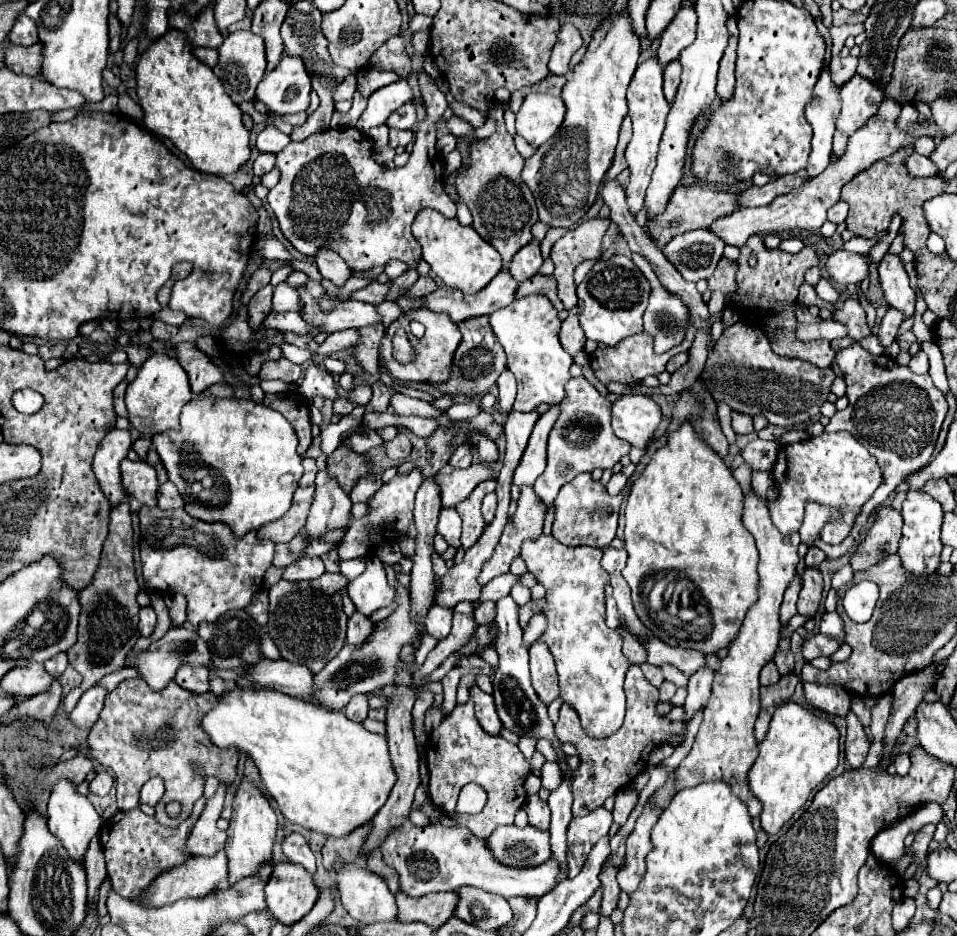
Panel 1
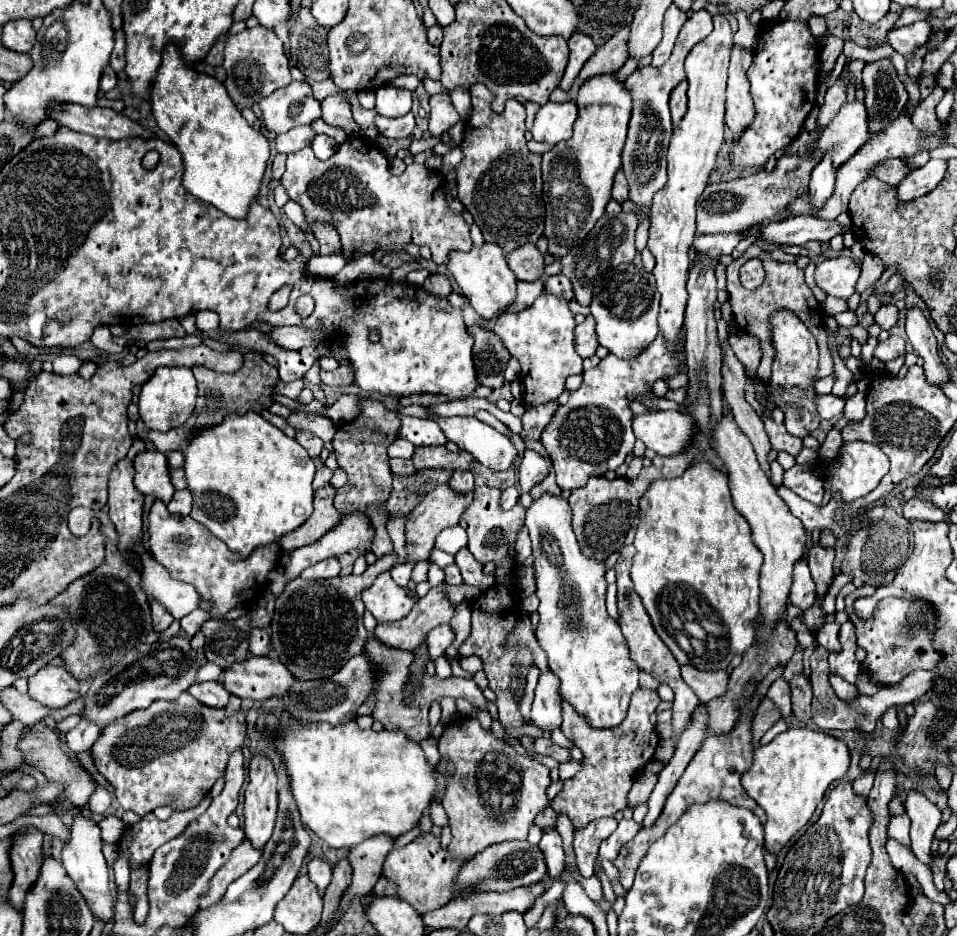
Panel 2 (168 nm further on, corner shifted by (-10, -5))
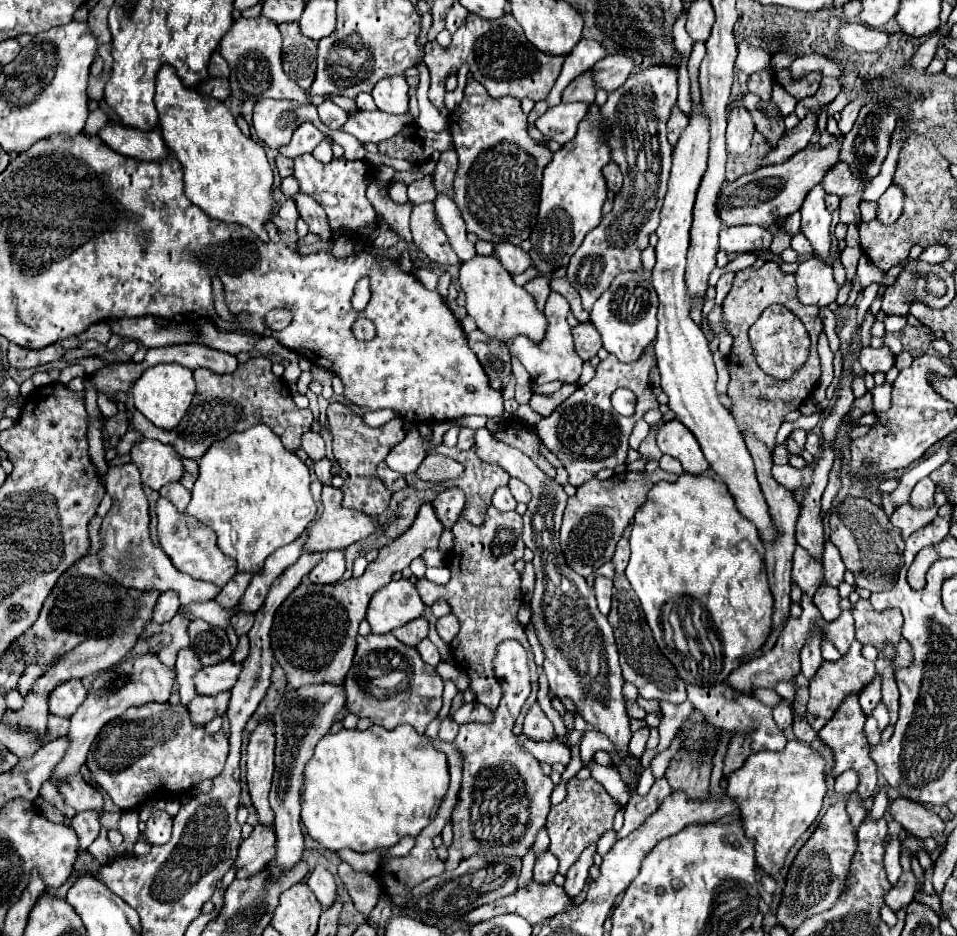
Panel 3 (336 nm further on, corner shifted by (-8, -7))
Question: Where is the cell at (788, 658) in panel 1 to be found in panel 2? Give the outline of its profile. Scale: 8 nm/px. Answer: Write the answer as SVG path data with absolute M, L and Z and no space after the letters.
M804 671L796 673L796 677L790 681L790 689L792 689L792 711L802 721L802 725L806 725L806 721L810 719L810 699L812 699L808 675Z

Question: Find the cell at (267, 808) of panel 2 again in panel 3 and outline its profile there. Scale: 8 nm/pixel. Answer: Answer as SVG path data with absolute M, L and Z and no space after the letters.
M262 719L260 725L252 731L248 743L248 789L252 803L256 807L260 823L268 825L274 821L272 807L268 803L272 773L274 773L274 723L272 719Z

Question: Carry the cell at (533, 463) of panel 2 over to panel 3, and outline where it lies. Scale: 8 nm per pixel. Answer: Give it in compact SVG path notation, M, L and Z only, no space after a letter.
M512 477L510 483L508 483L508 487L510 487L510 491L512 491L512 495L514 495L516 501L520 501L520 503L528 503L530 501L530 489L520 479Z

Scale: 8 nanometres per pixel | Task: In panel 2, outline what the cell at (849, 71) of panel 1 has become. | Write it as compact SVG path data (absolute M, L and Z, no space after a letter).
M842 77L836 79L836 83L826 91L826 97L824 97L824 103L820 107L820 115L818 115L818 125L820 127L826 127L834 115L840 111L840 107L846 103L846 83Z

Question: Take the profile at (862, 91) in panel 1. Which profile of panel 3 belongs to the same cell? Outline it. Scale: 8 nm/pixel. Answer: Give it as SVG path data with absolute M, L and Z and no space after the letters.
M834 137L834 143L826 149L822 149L820 145L808 145L806 149L784 161L784 165L770 165L766 169L756 169L754 173L742 175L734 183L726 185L720 193L718 211L722 223L724 225L754 223L768 227L774 221L792 215L794 211L800 209L806 193L824 179L824 173L832 169L834 163L838 163L838 151L840 151L840 143Z

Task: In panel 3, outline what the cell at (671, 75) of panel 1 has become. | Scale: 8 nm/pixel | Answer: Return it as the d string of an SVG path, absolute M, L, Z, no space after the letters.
M674 107L672 115L670 115L670 121L668 121L668 141L670 141L672 147L678 143L680 133L684 131L686 125L688 125L688 117L678 107Z

